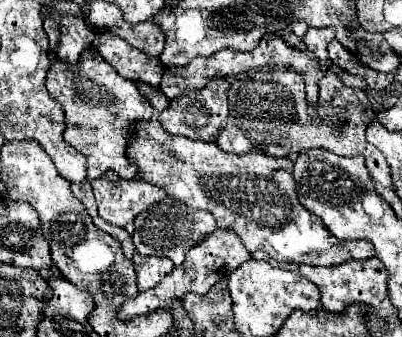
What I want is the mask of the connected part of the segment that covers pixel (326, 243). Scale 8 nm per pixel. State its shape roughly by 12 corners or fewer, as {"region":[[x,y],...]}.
{"region":[[165,94],[129,160],[209,210],[249,252],[335,266],[373,244],[333,238],[303,208],[291,158],[173,136]]}

